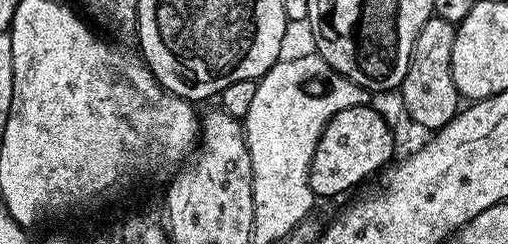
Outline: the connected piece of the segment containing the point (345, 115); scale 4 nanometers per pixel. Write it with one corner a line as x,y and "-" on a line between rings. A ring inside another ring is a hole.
351,103
348,108
339,108
322,128
322,137
310,163
310,189
318,198
338,196
364,183
370,175
381,173
395,159
393,156
394,132
389,122
368,105

